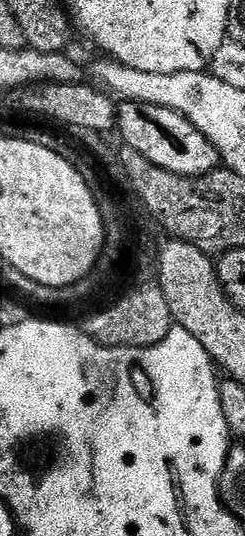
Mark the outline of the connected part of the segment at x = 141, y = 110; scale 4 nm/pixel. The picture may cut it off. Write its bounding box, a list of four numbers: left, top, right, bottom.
[117,102,219,178]

